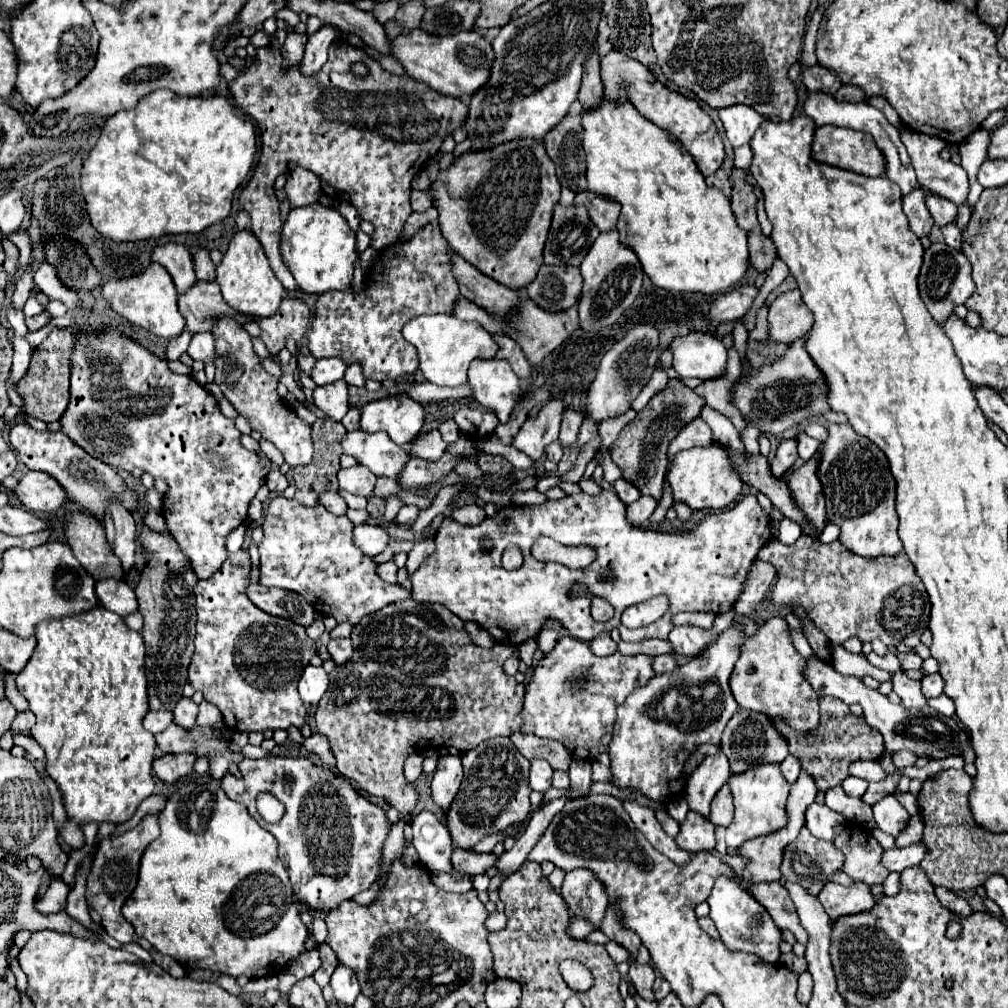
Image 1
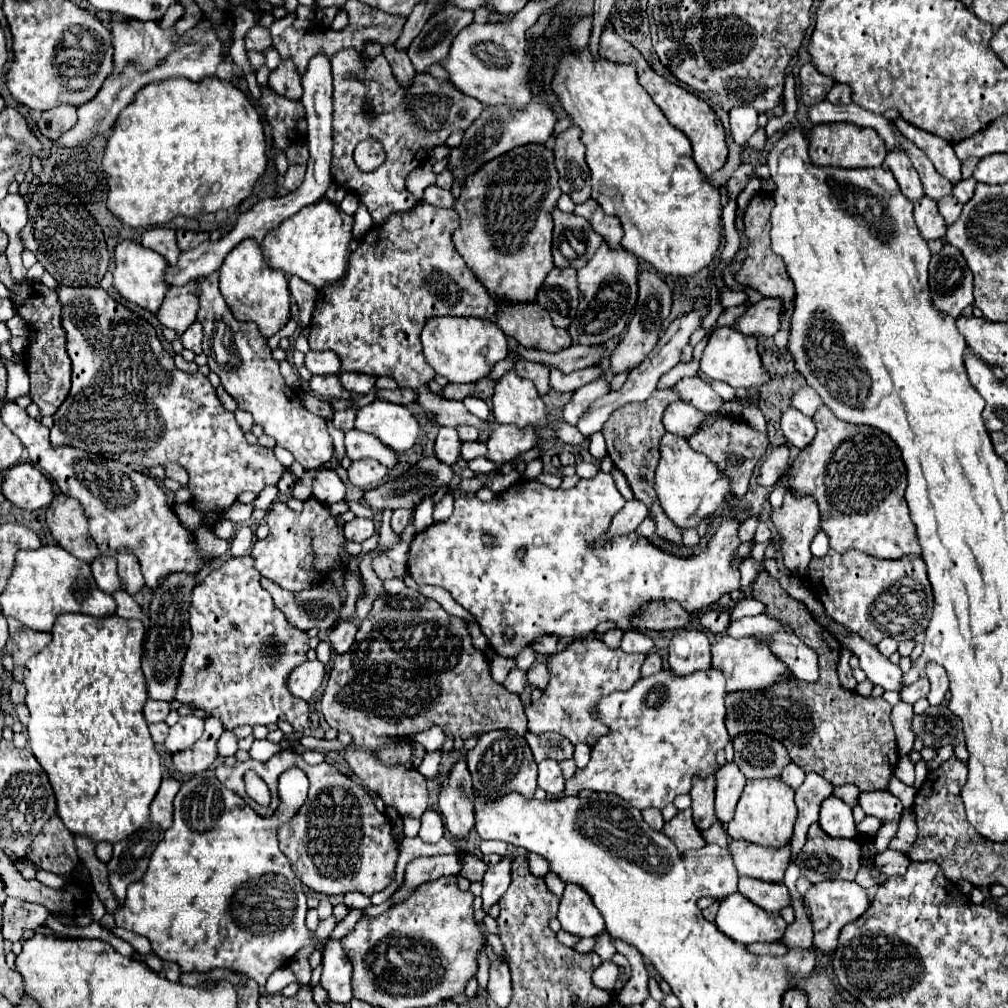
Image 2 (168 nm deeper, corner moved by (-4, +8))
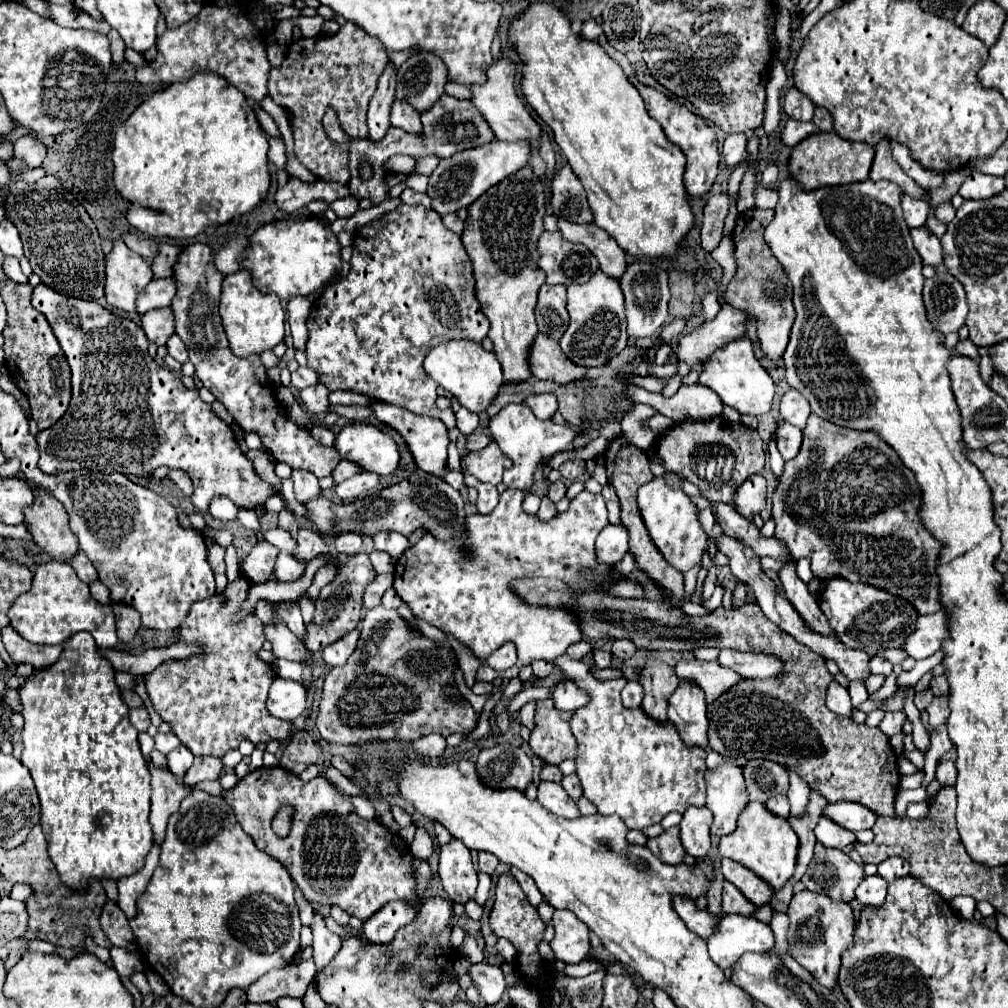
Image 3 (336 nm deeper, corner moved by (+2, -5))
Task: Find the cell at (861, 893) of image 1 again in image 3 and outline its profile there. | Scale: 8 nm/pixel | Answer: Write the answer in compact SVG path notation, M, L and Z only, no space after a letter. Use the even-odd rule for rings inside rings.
M802 890L792 896L788 916L790 916L788 940L792 944L790 950L792 958L796 958L800 966L804 966L810 974L814 974L814 978L820 984L824 984L826 988L834 988L840 970L840 954L854 942L854 930L856 930L854 910L846 902L832 902L822 893Z

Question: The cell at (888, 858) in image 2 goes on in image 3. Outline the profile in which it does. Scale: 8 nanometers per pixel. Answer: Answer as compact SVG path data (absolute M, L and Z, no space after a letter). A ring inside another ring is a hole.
M874 874L874 876L864 876L862 884L856 888L856 898L858 902L872 904L872 906L882 906L886 900L886 890L888 890L888 882Z

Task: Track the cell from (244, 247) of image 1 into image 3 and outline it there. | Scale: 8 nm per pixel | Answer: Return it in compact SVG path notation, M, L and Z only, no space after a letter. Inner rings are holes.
M246 268L224 276L218 308L230 342L230 350L236 356L244 358L252 352L260 354L264 350L272 350L284 338L284 308L280 304L280 298L276 298L276 294L262 294L252 284L252 274Z

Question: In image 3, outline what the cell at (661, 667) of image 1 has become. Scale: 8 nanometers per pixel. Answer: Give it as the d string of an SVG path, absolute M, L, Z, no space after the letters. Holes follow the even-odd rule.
M630 680L624 690L622 690L622 702L626 708L636 708L642 704L644 698L644 688L640 686L638 680Z

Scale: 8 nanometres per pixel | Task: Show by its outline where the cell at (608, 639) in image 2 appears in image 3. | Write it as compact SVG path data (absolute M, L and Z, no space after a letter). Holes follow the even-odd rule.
M614 640L614 644L612 644L612 654L616 658L624 660L624 658L630 658L634 652L636 652L636 646L628 640Z

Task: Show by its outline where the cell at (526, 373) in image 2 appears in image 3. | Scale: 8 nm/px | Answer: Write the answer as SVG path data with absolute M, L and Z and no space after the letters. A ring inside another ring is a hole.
M532 394L524 400L530 410L536 414L536 418L552 418L552 414L558 408L556 396L548 396L548 394Z

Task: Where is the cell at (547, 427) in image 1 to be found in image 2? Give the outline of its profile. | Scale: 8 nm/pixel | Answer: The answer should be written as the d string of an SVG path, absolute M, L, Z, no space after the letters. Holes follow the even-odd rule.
M498 425L490 431L486 439L488 453L486 457L496 463L512 463L522 453L530 451L536 445L536 431L532 427L518 429L516 425Z

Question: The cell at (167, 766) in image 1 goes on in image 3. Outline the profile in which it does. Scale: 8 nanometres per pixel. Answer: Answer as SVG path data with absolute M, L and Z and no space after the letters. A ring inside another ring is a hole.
M196 756L192 768L184 774L184 782L190 786L190 784L202 782L202 780L216 780L216 778L220 778L222 768L224 766L222 766L220 758L214 758L214 756Z

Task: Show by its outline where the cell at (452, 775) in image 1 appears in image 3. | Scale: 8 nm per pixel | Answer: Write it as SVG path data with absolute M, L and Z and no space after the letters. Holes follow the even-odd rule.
M452 838L440 848L440 870L442 886L452 902L466 904L476 894L476 868L472 864L470 850L458 838Z

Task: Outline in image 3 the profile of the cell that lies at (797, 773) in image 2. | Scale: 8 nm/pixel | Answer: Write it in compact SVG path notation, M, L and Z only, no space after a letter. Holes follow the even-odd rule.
M776 794L776 796L772 796L766 804L768 804L768 810L772 810L774 814L780 814L780 816L788 818L790 804L788 804L788 796L786 796L786 794Z

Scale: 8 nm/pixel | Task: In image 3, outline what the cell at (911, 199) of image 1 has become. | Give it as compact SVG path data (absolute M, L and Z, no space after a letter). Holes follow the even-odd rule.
M920 226L920 228L912 228L910 234L912 234L912 240L914 240L914 248L918 250L924 264L936 266L936 264L942 262L940 238L934 232L930 232L926 226Z

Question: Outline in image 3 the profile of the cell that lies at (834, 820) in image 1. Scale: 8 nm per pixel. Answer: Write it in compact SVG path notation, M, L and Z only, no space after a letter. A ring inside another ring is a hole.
M822 816L818 826L814 828L814 834L816 834L816 840L822 842L824 846L828 848L844 848L848 846L850 842L856 840L856 836L850 832L850 830L844 830L842 826L838 826L836 822L832 822L830 818Z

